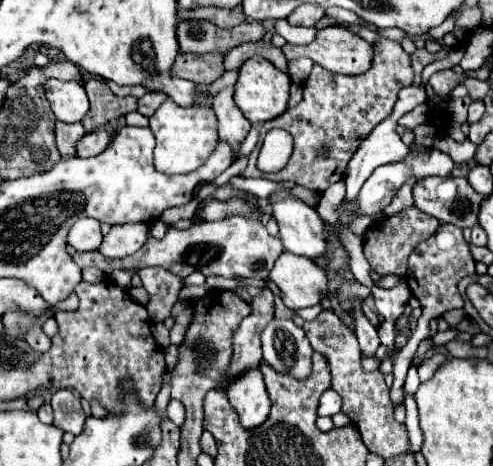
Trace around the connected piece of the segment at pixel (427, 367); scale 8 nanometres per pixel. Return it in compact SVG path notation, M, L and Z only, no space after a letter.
M435 354L433 358L429 358L427 362L423 362L421 366L419 366L419 378L421 378L421 382L425 382L425 380L429 380L435 372L437 372L437 368L443 364L447 360L447 356L445 354Z

